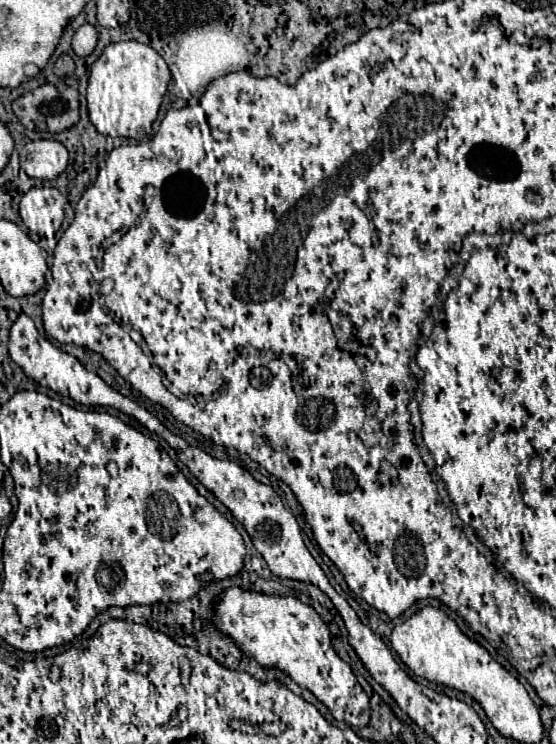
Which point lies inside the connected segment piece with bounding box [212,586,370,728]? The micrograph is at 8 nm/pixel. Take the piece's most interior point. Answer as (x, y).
(281, 632)

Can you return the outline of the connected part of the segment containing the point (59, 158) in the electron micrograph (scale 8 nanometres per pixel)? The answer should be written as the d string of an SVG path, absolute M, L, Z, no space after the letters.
M32 140L24 150L30 158L30 162L24 162L24 170L30 178L52 180L68 166L68 150L58 140Z

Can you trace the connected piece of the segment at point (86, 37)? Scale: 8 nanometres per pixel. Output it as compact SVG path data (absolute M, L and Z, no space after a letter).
M82 24L76 32L74 32L74 38L72 38L72 50L78 54L78 56L88 56L94 46L96 46L96 40L98 40L98 32L92 24Z

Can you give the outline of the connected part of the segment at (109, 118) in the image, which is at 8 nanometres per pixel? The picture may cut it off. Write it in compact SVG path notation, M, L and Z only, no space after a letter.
M128 40L128 42L116 42L108 44L102 52L102 56L92 64L90 68L90 78L88 78L88 116L94 128L104 136L126 136L126 138L136 138L138 134L148 134L152 130L152 122L158 116L158 108L162 104L162 96L166 94L166 86L170 82L170 70L164 62L164 58L152 50L146 44Z

